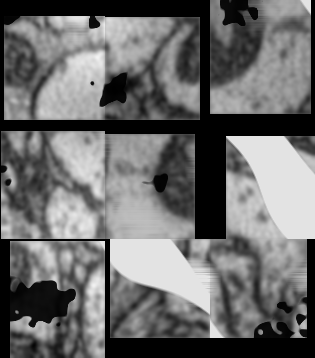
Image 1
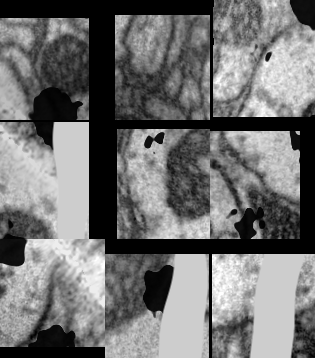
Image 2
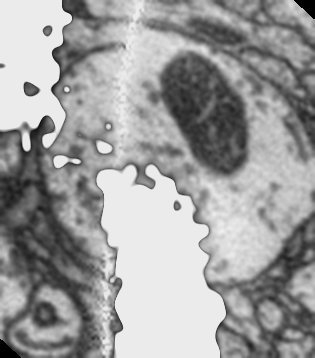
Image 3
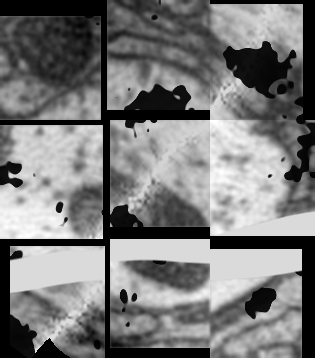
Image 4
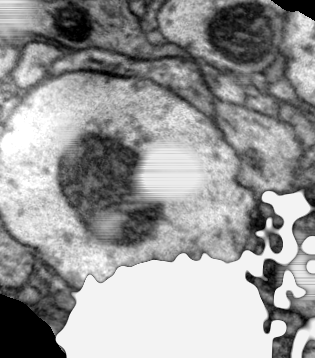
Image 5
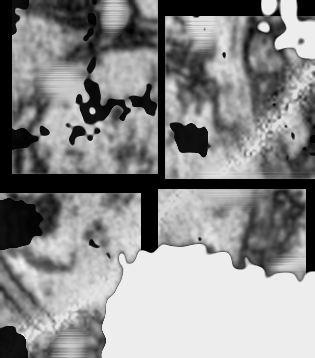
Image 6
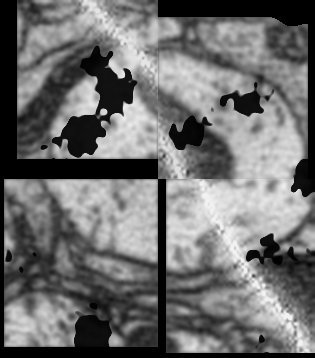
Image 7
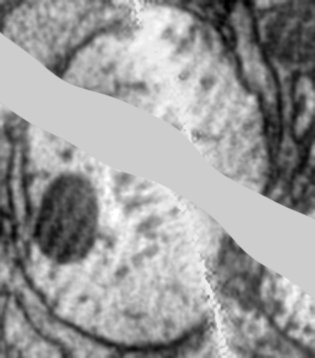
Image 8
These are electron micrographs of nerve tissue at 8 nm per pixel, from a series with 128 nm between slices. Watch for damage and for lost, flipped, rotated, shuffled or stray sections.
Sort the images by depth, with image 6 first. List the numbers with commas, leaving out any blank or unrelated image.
6, 8, 3, 4, 7, 2, 5, 1

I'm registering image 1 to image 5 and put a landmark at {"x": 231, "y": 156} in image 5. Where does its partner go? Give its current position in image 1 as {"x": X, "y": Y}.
{"x": 185, "y": 24}

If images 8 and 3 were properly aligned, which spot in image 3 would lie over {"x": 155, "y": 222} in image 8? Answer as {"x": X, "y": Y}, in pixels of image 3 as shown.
{"x": 141, "y": 154}

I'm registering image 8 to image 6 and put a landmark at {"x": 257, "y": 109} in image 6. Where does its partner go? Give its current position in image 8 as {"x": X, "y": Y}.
{"x": 276, "y": 52}

